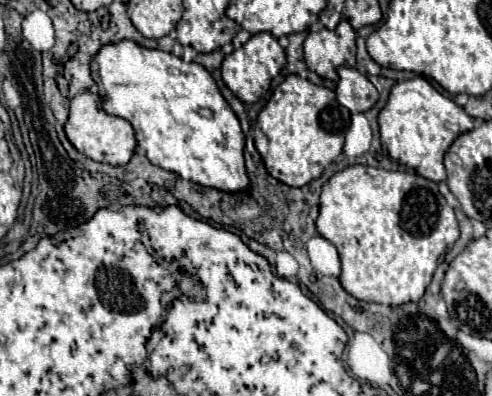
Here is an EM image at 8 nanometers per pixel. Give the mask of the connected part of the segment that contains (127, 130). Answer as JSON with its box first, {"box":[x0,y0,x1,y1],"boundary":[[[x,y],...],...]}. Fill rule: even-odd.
{"box":[64,91,136,165],"boundary":[[[84,91],[80,95],[76,95],[70,103],[70,119],[64,127],[70,143],[84,153],[86,157],[100,161],[100,163],[108,163],[108,165],[126,165],[134,153],[136,147],[136,137],[134,137],[134,129],[132,125],[122,119],[122,117],[114,117],[108,115],[102,107],[100,107],[100,97],[92,91]]]}

